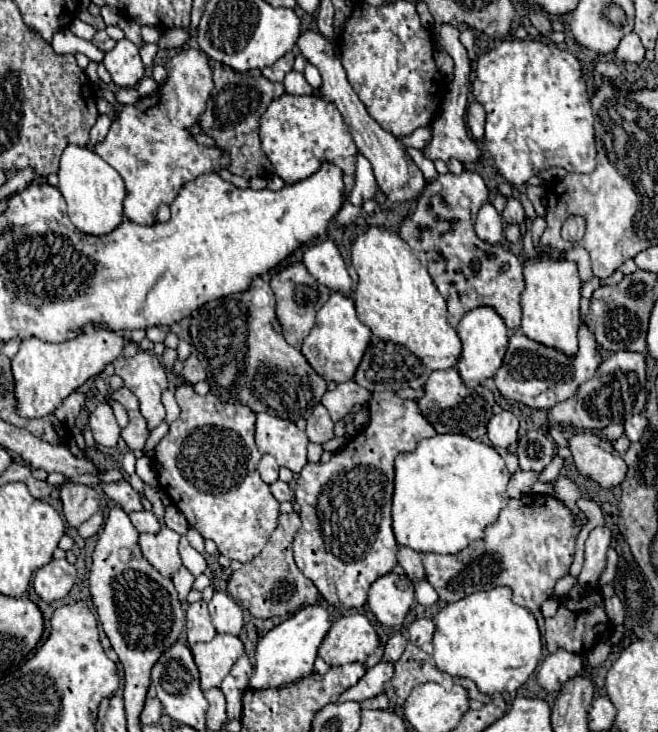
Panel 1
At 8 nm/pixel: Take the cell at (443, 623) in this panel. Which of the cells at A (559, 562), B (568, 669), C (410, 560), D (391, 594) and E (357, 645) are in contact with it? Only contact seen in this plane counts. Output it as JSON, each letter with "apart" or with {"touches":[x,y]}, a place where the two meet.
{"A":{"touches":[492,588]},"B":{"touches":[538,663]},"C":"apart","D":"apart","E":"apart"}

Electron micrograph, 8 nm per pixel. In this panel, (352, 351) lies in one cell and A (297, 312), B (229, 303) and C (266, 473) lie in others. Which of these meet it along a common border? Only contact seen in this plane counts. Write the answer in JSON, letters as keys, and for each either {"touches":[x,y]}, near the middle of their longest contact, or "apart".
{"A":{"touches":[315,320]},"B":{"touches":[311,366]},"C":"apart"}

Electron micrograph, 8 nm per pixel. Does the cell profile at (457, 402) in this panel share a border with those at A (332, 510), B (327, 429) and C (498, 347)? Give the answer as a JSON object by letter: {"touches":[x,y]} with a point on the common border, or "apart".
{"A":{"touches":[425,417]},"B":"apart","C":{"touches":[463,381]}}

